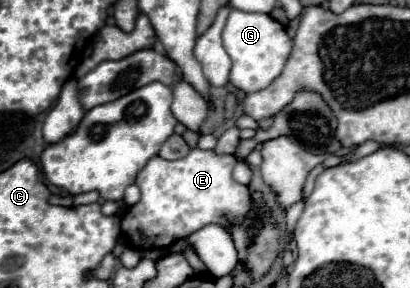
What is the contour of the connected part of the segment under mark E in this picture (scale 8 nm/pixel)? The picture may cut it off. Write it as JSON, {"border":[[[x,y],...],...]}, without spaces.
{"border":[[[195,147],[187,157],[177,159],[177,161],[167,161],[159,155],[151,157],[151,161],[141,169],[141,173],[137,177],[137,187],[141,189],[141,199],[133,207],[129,207],[129,211],[121,219],[121,229],[127,235],[127,239],[131,241],[131,245],[137,249],[169,247],[175,241],[189,237],[191,233],[199,231],[201,227],[205,227],[209,223],[217,223],[221,227],[231,229],[233,227],[231,219],[233,219],[235,225],[241,225],[251,209],[251,191],[247,185],[241,185],[231,177],[235,163],[237,163],[235,155],[219,155],[213,149],[205,151],[199,147]]]}

